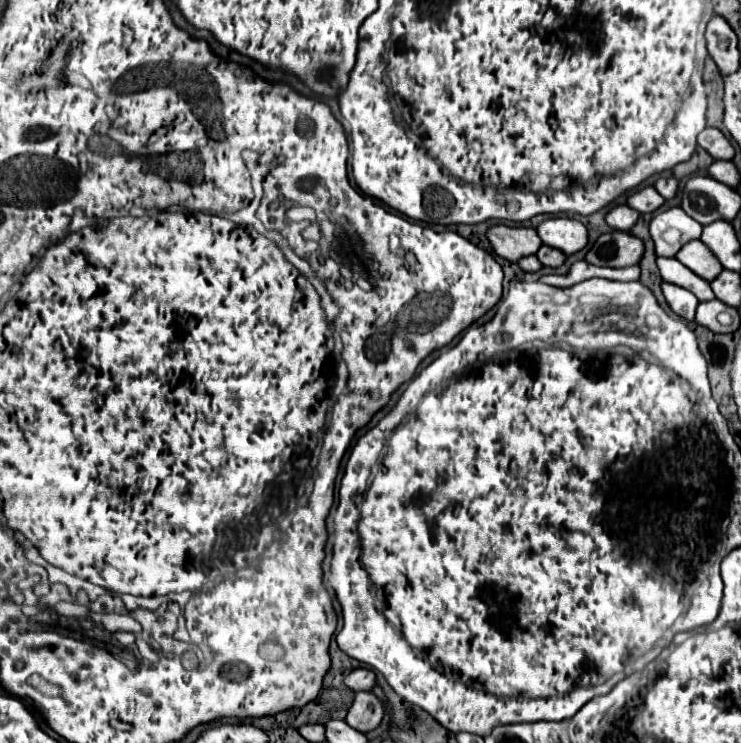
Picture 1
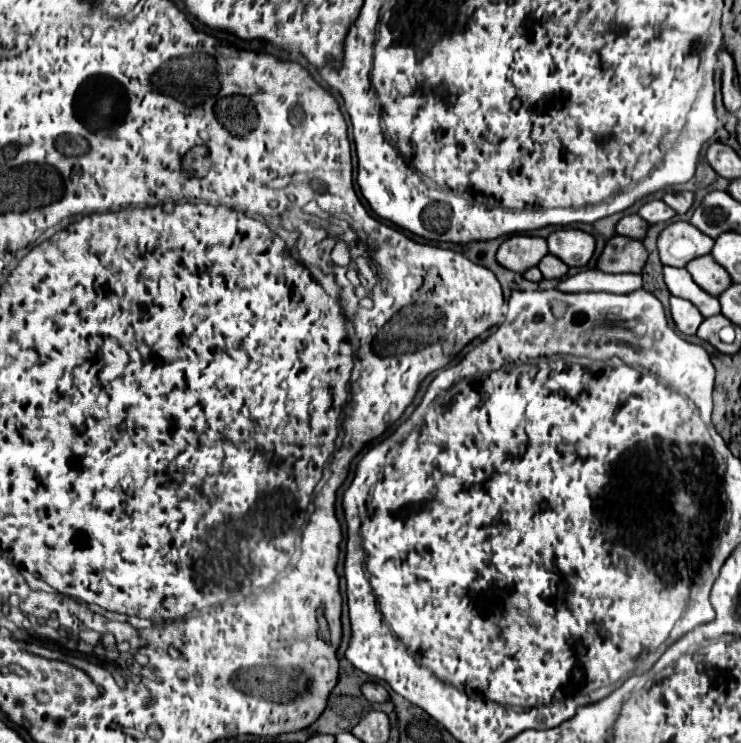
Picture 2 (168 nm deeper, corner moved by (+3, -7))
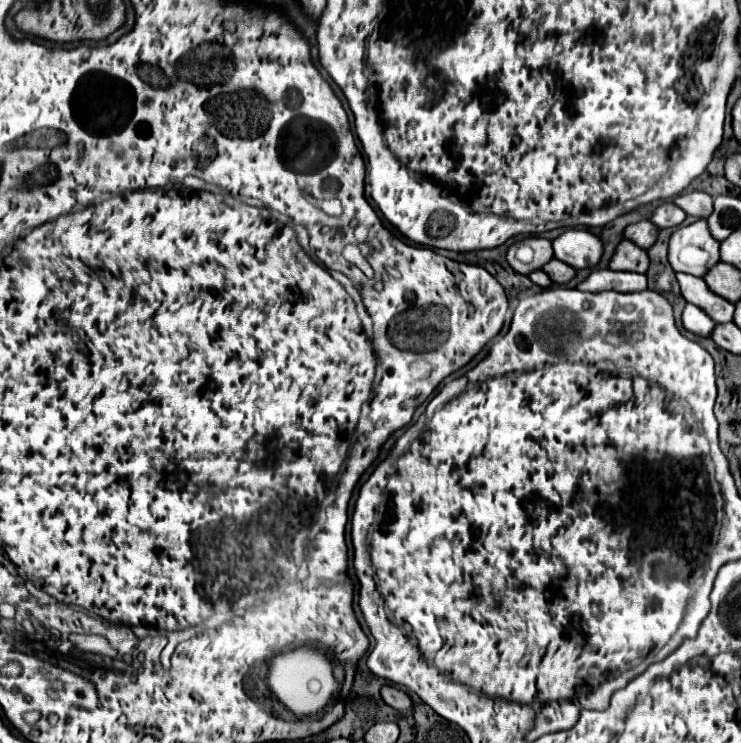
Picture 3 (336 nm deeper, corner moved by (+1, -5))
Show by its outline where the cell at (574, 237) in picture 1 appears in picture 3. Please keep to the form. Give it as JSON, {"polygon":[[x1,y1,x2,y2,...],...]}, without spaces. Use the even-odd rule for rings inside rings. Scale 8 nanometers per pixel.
{"polygon":[[568,230,560,234,554,242,554,254,558,260,570,264,572,268,594,268,604,252,602,240,588,230]]}

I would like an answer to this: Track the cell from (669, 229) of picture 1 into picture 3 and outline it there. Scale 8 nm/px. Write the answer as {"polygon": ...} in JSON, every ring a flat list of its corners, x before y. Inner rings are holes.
{"polygon":[[696,220,672,234,668,260,674,272,686,272,698,278,704,278,720,262,720,242,712,238,706,220]]}

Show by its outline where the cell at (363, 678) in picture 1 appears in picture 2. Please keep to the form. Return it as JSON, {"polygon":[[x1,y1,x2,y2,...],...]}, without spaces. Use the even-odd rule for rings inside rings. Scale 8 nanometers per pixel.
{"polygon":[[366,682,366,684,362,684,360,690,362,690,364,698,370,700,370,702,384,702,384,700,388,700,388,692,376,682]]}

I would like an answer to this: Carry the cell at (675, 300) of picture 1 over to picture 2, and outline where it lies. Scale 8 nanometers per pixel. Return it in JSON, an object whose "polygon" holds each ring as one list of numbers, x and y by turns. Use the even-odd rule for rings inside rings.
{"polygon":[[670,296,670,312,672,312,672,320,676,328,682,334,696,334,700,322,704,320,692,302,676,298,676,296]]}

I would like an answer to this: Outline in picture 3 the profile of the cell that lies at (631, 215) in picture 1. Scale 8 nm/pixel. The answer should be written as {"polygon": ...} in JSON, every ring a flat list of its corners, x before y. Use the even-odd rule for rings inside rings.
{"polygon":[[642,220,642,222,636,222,636,224,630,224,626,230,624,230,624,238,626,240,632,240,636,246,648,250,654,246,656,238,658,238,658,226,654,226,650,220]]}

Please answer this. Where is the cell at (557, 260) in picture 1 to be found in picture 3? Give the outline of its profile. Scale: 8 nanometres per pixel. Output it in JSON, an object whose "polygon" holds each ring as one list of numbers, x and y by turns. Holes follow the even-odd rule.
{"polygon":[[556,258,550,260,542,270,550,276,550,280,554,284,566,284,566,282,570,282,576,276,576,270,572,266,568,266,568,264,564,264,564,262,556,260]]}

